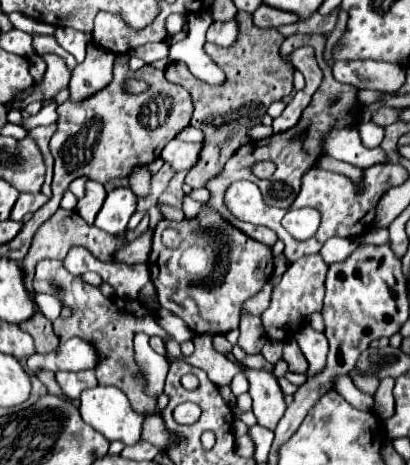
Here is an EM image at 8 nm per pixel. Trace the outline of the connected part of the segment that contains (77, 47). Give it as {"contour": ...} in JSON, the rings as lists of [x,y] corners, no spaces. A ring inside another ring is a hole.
{"contour":[[[56,27],[54,37],[66,51],[70,51],[76,57],[78,63],[84,61],[86,47],[92,41],[92,35],[88,31],[78,31],[78,29],[72,29],[72,27]]]}

